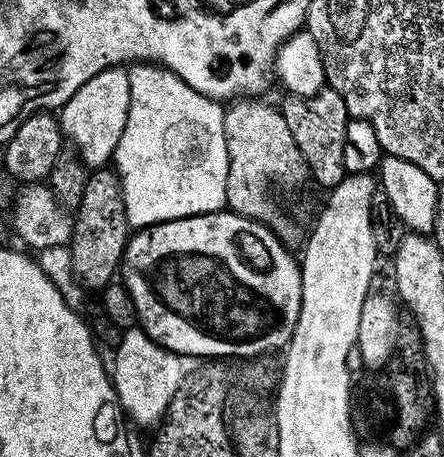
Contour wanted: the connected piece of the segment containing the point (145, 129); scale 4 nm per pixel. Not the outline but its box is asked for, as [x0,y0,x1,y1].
[114,62,228,230]

